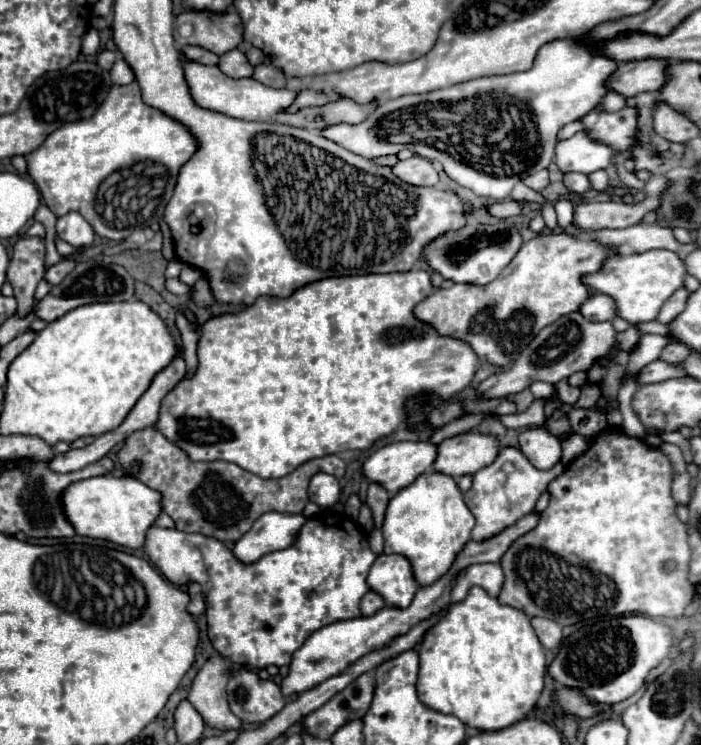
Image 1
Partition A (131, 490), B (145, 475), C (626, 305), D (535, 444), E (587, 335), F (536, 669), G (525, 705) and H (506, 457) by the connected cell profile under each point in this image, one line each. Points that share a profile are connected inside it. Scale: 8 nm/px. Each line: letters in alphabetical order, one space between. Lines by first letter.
A
B
C
D
E
F G
H

